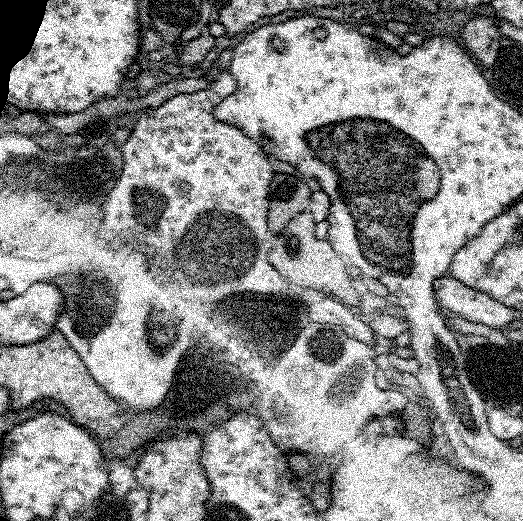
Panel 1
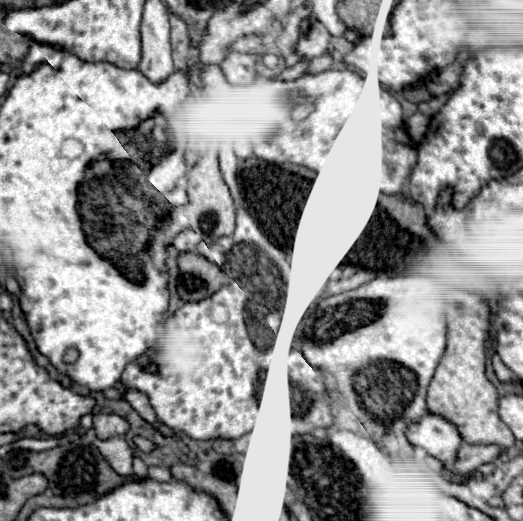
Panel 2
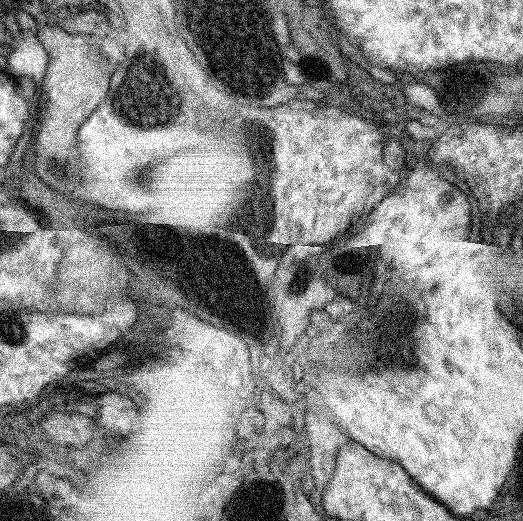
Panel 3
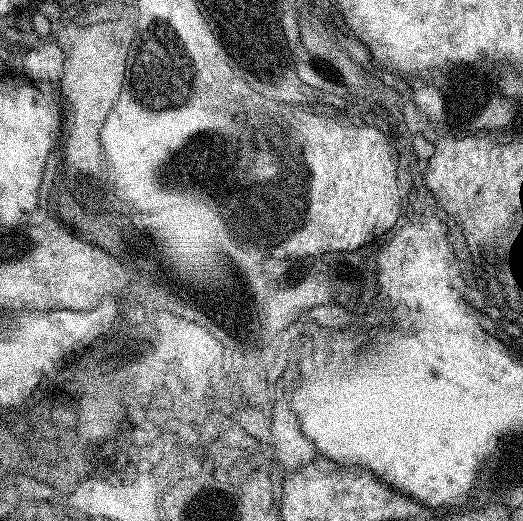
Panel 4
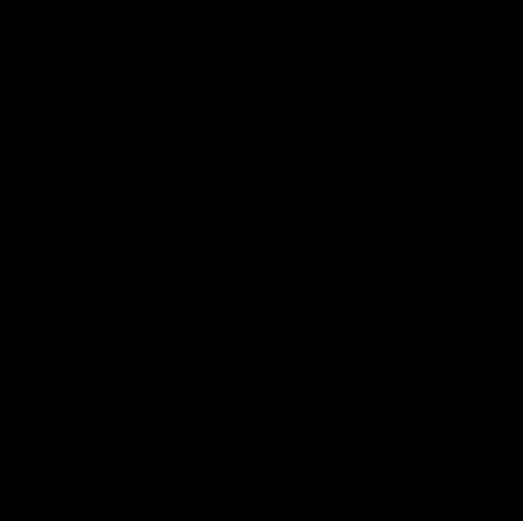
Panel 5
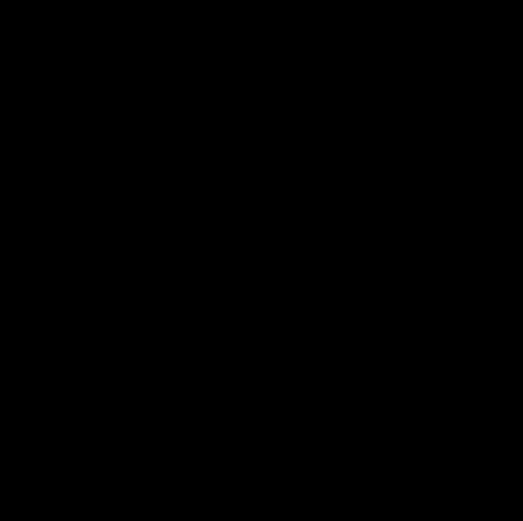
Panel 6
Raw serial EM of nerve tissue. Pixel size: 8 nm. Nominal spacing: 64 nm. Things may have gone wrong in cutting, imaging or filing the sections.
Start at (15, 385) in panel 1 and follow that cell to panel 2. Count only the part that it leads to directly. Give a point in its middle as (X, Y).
(459, 391)

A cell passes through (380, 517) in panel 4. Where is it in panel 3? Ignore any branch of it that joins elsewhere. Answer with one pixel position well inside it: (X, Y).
(375, 493)

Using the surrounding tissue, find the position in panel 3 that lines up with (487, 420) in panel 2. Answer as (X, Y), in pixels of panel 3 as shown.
(58, 55)

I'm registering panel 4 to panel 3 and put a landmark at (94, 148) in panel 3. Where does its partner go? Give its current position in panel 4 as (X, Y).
(112, 152)

